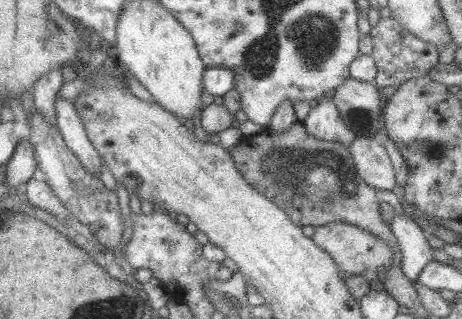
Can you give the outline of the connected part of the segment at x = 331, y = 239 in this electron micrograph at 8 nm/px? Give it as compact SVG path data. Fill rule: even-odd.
M331 221L327 225L315 227L315 232L310 238L334 259L339 276L344 280L351 276L361 275L369 281L377 279L384 281L388 269L393 266L393 249L377 235L373 235L361 227L355 227L351 223Z

